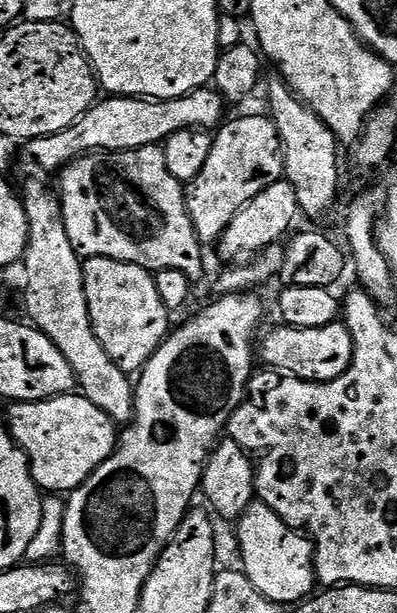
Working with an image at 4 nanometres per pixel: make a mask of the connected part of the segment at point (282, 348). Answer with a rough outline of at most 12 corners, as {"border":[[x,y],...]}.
{"border":[[343,321],[273,327],[259,359],[285,377],[330,383],[353,360]]}

